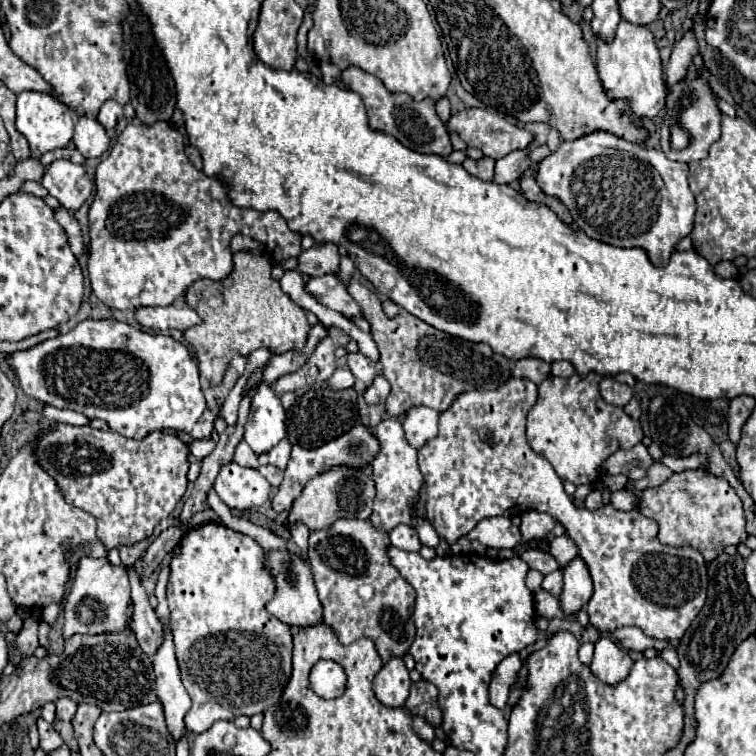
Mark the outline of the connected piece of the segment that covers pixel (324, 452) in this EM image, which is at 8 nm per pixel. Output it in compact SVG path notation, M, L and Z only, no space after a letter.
M352 426L346 434L342 434L340 438L334 438L332 442L326 442L320 448L306 450L302 446L294 446L288 468L284 472L284 482L272 500L272 508L276 512L288 510L292 506L292 502L298 498L298 494L302 492L302 488L306 486L306 482L310 482L310 478L322 474L322 470L328 470L330 466L350 466L356 470L366 470L372 464L372 460L376 458L378 450L380 450L378 440L374 438L374 432L368 426Z

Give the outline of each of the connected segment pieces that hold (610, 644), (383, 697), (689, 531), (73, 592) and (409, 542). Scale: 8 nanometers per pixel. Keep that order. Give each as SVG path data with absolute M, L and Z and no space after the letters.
M602 636L596 642L596 652L590 668L604 684L614 686L622 682L628 676L632 664L632 658L622 648L618 648L610 636Z
M392 658L382 666L382 670L374 678L374 694L388 708L400 708L406 704L408 690L412 680L402 658Z
M702 468L672 474L662 486L646 488L638 510L658 522L662 544L696 548L706 560L714 560L726 546L738 546L748 538L742 500L724 478L706 474Z
M82 556L72 580L72 586L64 598L64 638L74 634L104 634L118 632L126 626L126 606L130 602L130 584L126 568L112 566L108 558Z
M400 524L390 532L390 542L396 548L406 550L406 552L420 552L420 548L422 548L422 542L420 542L416 530L406 524Z

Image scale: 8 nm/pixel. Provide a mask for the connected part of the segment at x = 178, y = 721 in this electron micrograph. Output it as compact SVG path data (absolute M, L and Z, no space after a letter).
M168 628L164 630L164 642L152 660L156 674L156 692L158 692L158 700L164 706L168 730L174 740L180 740L188 732L184 726L184 716L190 710L190 696L180 680L172 634Z

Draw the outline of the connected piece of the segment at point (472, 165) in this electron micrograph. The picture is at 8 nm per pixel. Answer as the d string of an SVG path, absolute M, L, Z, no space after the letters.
M484 156L482 160L466 158L462 166L466 168L468 174L472 174L472 176L476 176L476 178L480 178L480 180L492 180L492 178L494 178L494 164L496 164L494 158Z

